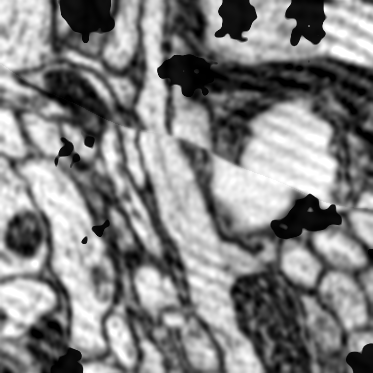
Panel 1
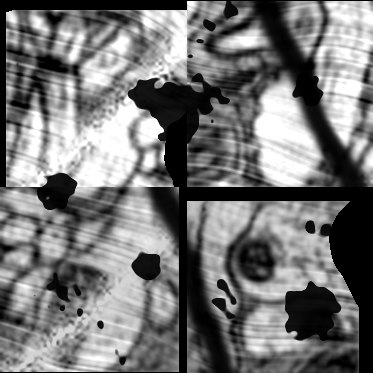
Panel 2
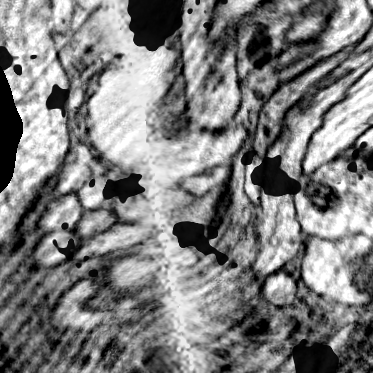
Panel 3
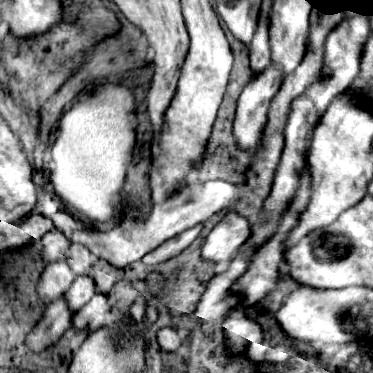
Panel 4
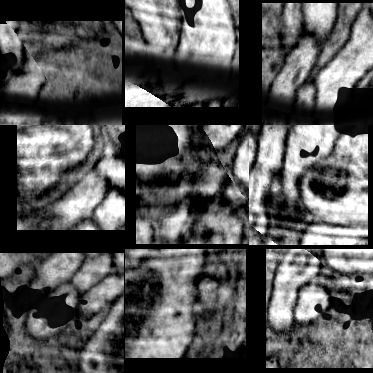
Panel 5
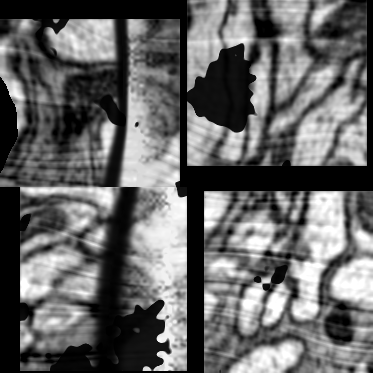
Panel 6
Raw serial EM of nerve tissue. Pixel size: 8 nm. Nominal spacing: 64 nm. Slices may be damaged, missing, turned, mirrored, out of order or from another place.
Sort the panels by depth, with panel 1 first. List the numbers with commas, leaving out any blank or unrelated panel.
1, 6, 2, 5, 4, 3

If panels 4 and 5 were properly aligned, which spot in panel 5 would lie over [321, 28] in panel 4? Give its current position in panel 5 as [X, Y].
[351, 7]

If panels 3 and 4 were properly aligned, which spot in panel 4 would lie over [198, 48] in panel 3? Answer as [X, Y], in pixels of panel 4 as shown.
[166, 110]

